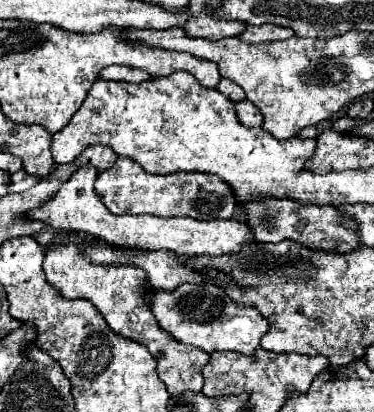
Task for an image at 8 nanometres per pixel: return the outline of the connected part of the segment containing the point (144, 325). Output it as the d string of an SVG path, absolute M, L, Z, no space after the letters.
M53 245L47 249L43 271L47 281L69 299L89 299L111 329L127 339L133 339L149 349L149 353L157 359L157 373L159 379L167 385L167 391L175 395L183 395L187 391L199 393L203 389L203 367L209 363L209 353L193 347L183 345L181 341L173 339L167 331L163 331L151 311L151 295L153 289L147 283L147 277L137 267L113 267L113 265L93 265L87 257L83 257L77 245Z

